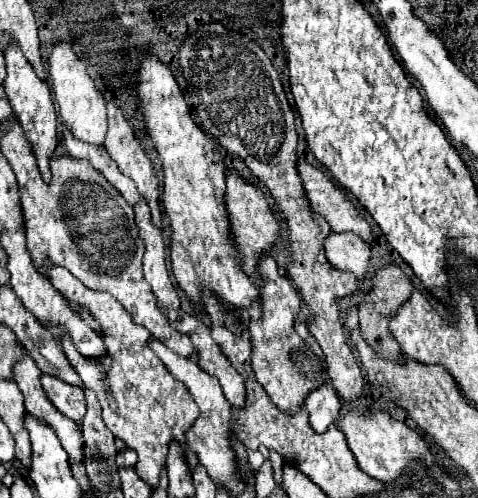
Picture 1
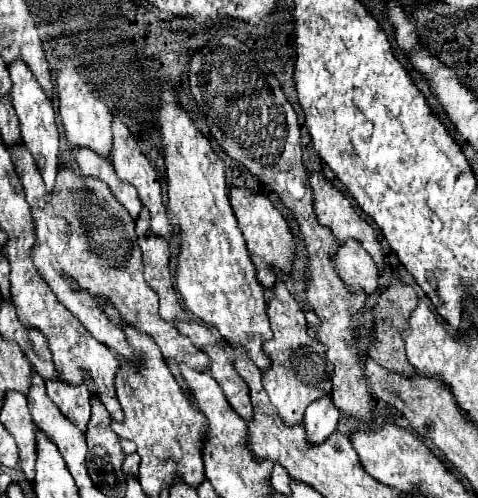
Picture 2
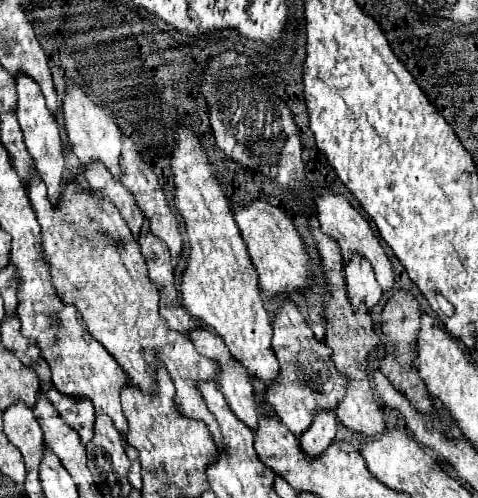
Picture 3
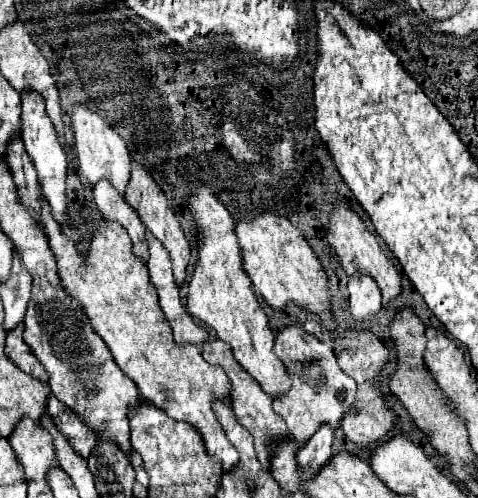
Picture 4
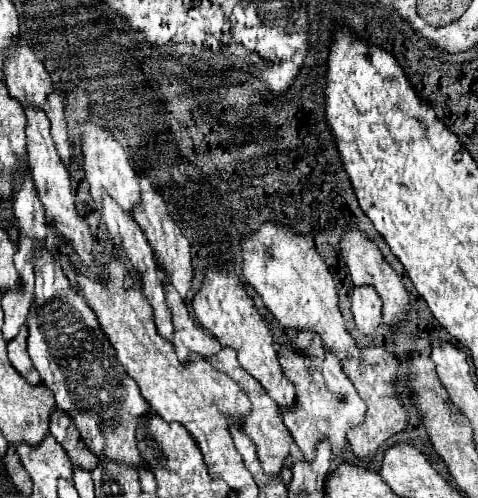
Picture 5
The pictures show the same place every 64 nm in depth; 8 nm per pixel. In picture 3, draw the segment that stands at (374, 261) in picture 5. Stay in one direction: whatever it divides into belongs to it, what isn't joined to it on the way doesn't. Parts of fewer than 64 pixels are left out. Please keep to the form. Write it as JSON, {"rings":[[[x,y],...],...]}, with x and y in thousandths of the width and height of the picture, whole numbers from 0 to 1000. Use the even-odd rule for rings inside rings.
{"rings":[[[674,382],[669,390],[674,390],[674,394],[669,394],[665,406],[661,406],[661,410],[665,410],[669,458],[674,458],[674,466],[678,466],[682,474],[690,474],[690,478],[711,494],[720,530],[728,530],[728,526],[732,526],[732,514],[741,514],[741,510],[766,518],[766,522],[778,530],[782,550],[787,550],[787,562],[791,562],[791,570],[799,574],[799,582],[803,582],[803,586],[820,582],[820,578],[824,578],[824,566],[828,566],[828,558],[824,558],[824,538],[820,538],[820,530],[816,530],[808,506],[799,502],[791,478],[782,474],[774,450],[766,446],[766,438],[762,438],[749,422],[741,422],[720,394],[703,394],[703,390],[686,386],[686,382]]]}

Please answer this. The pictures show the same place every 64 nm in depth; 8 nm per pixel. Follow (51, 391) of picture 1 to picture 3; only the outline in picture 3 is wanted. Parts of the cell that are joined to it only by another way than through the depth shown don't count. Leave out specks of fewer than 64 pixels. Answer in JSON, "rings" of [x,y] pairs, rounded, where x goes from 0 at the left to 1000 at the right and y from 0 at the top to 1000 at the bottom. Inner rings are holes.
{"rings":[[[105,775],[105,783],[96,787],[100,803],[109,807],[109,815],[117,819],[117,827],[130,835],[130,843],[163,867],[167,888],[180,896],[192,876],[197,876],[197,819],[192,811],[184,811],[180,803],[142,803],[138,795],[126,795],[126,787],[117,787],[117,779]]]}

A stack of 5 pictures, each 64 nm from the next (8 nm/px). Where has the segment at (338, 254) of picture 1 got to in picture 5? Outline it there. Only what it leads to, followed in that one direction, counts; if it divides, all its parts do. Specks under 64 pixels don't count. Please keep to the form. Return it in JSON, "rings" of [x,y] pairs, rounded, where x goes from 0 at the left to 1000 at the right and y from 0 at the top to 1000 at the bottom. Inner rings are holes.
{"rings":[[[745,574],[736,586],[736,631],[741,647],[753,671],[774,675],[787,667],[787,659],[799,651],[799,610],[795,594],[778,586],[778,578],[753,578]]]}

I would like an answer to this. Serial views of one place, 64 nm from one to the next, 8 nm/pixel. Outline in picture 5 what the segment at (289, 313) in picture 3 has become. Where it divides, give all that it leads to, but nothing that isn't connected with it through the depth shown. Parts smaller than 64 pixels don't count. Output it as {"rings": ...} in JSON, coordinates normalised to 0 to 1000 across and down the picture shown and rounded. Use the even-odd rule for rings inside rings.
{"rings":[[[594,691],[594,699],[598,703],[586,715],[586,735],[594,743],[594,755],[619,779],[619,827],[590,827],[603,867],[611,871],[644,928],[657,924],[661,896],[674,884],[686,884],[695,896],[695,912],[707,916],[707,924],[715,924],[728,900],[724,867],[762,847],[766,811],[753,803],[741,771],[720,751],[711,723],[695,715],[695,707],[682,703],[678,715],[661,723],[628,723],[628,715],[611,707],[607,691]]]}

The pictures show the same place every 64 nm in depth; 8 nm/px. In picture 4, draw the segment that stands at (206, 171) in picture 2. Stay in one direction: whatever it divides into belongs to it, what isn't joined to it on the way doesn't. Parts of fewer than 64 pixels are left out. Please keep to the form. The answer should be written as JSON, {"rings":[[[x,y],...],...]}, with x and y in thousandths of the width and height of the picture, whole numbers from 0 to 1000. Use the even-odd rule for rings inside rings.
{"rings":[[[418,365],[397,369],[397,426],[418,458],[414,486],[414,534],[393,574],[393,627],[439,655],[452,675],[481,691],[498,731],[548,775],[565,795],[590,795],[607,783],[611,767],[573,711],[573,667],[561,655],[561,639],[527,582],[519,550],[506,542],[506,514],[490,466],[490,442],[464,406]]]}

